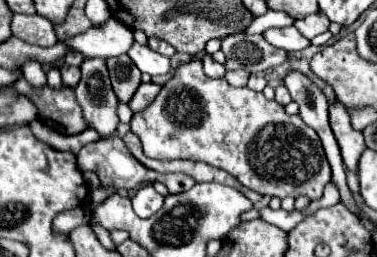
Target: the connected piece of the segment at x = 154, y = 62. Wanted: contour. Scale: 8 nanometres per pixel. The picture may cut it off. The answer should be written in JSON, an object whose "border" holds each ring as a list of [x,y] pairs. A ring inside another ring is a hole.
{"border":[[[134,42],[128,50],[128,56],[132,58],[132,62],[138,66],[140,72],[146,72],[150,76],[156,74],[166,74],[170,70],[170,60],[154,50],[150,50],[148,46],[142,46],[138,42]]]}

